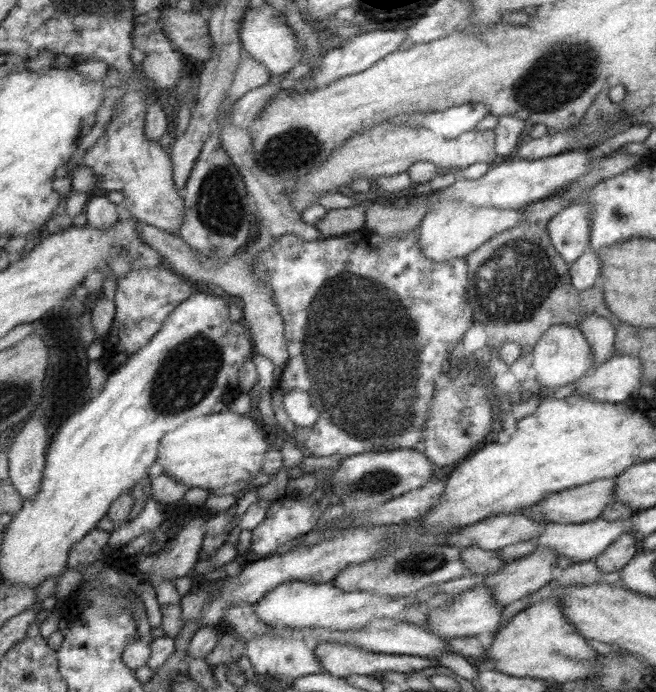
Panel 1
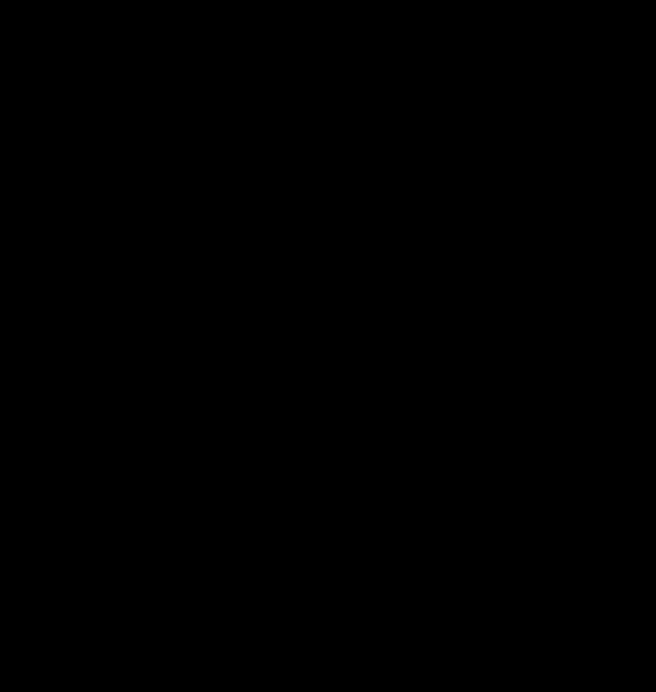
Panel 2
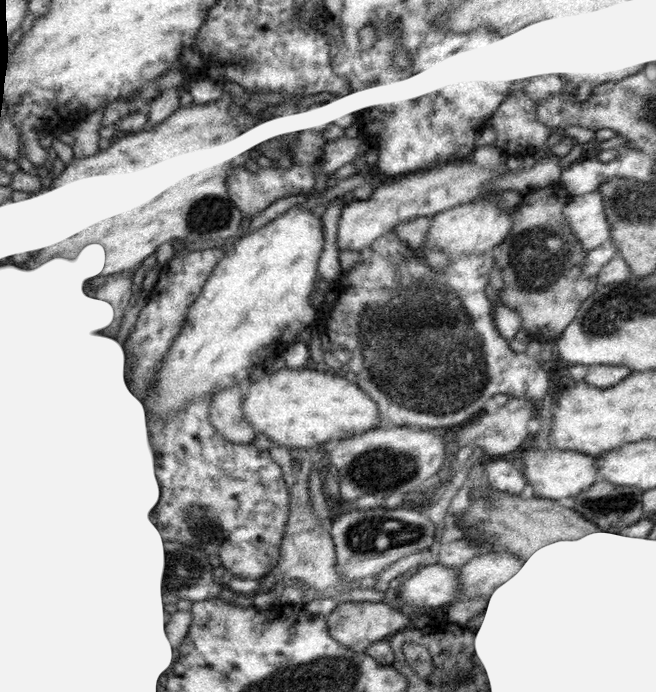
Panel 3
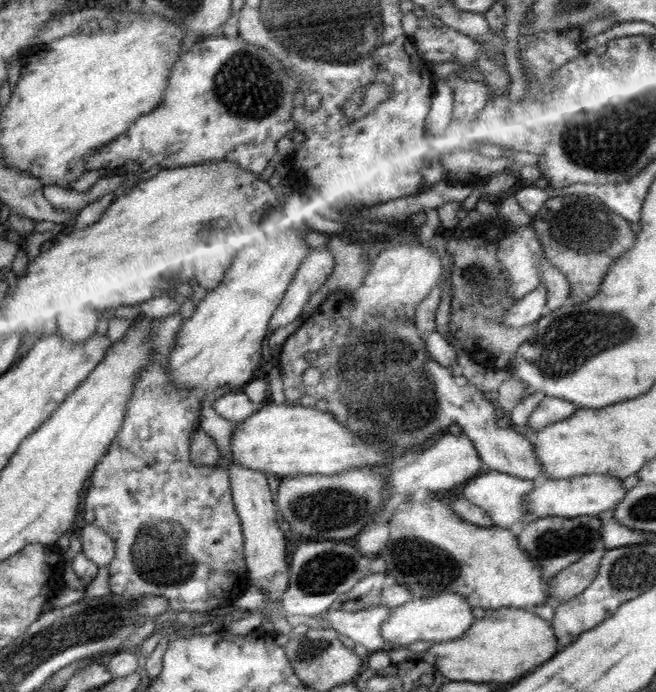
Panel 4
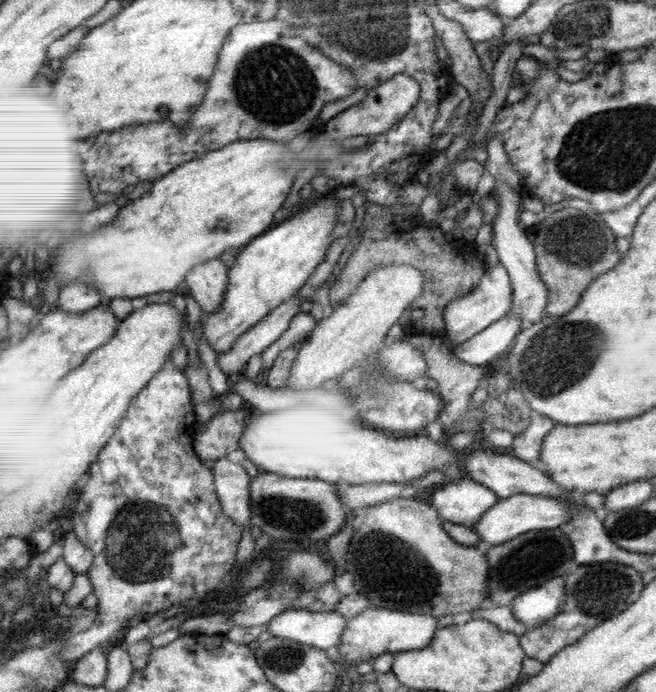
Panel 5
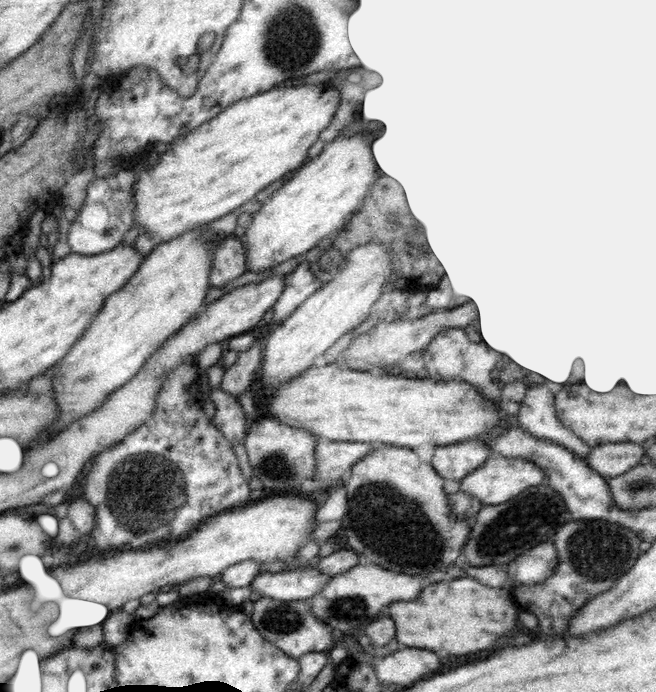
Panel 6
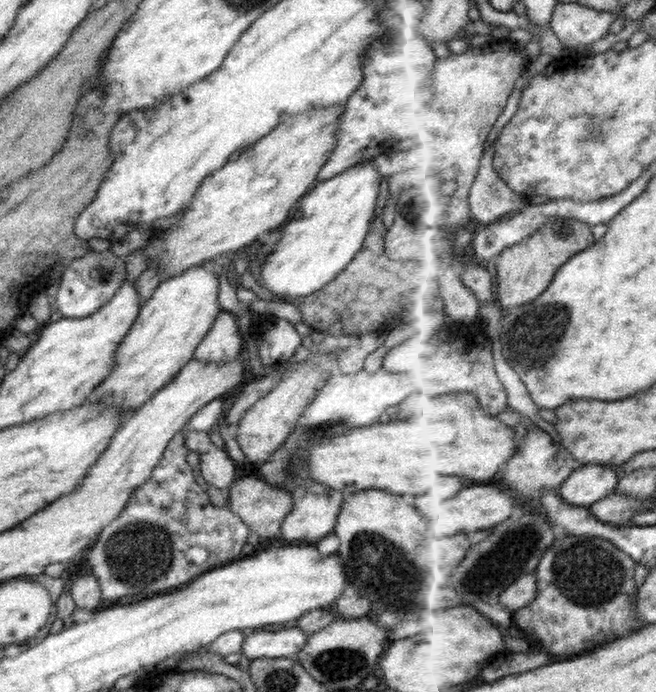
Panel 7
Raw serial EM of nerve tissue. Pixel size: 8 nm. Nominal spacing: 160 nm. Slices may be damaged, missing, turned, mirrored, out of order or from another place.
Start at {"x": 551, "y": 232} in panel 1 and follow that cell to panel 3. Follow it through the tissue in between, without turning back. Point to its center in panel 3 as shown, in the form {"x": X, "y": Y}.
{"x": 585, "y": 215}

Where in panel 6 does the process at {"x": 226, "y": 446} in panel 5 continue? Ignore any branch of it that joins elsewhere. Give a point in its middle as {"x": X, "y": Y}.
{"x": 236, "y": 379}

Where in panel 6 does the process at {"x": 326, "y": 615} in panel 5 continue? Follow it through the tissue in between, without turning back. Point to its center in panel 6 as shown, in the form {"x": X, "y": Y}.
{"x": 290, "y": 584}

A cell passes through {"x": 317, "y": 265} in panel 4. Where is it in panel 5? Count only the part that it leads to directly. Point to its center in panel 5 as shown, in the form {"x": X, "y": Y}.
{"x": 253, "y": 343}

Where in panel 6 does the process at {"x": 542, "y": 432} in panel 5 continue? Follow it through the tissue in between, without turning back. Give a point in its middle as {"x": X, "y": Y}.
{"x": 537, "y": 416}

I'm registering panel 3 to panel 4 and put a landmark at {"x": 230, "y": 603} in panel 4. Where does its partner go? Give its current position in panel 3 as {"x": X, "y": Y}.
{"x": 265, "y": 573}

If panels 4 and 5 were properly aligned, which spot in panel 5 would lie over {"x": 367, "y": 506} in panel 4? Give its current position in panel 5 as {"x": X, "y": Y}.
{"x": 354, "y": 511}

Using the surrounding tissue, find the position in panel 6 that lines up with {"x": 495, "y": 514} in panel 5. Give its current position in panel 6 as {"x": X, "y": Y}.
{"x": 502, "y": 471}

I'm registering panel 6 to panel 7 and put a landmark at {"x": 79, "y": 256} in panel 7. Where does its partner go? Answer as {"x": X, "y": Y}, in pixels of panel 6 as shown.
{"x": 96, "y": 189}

